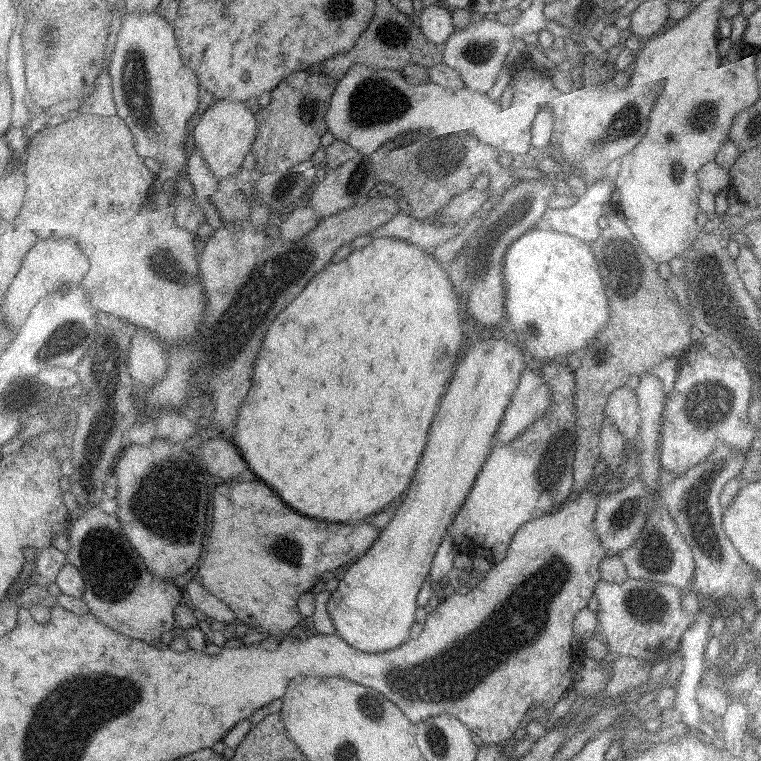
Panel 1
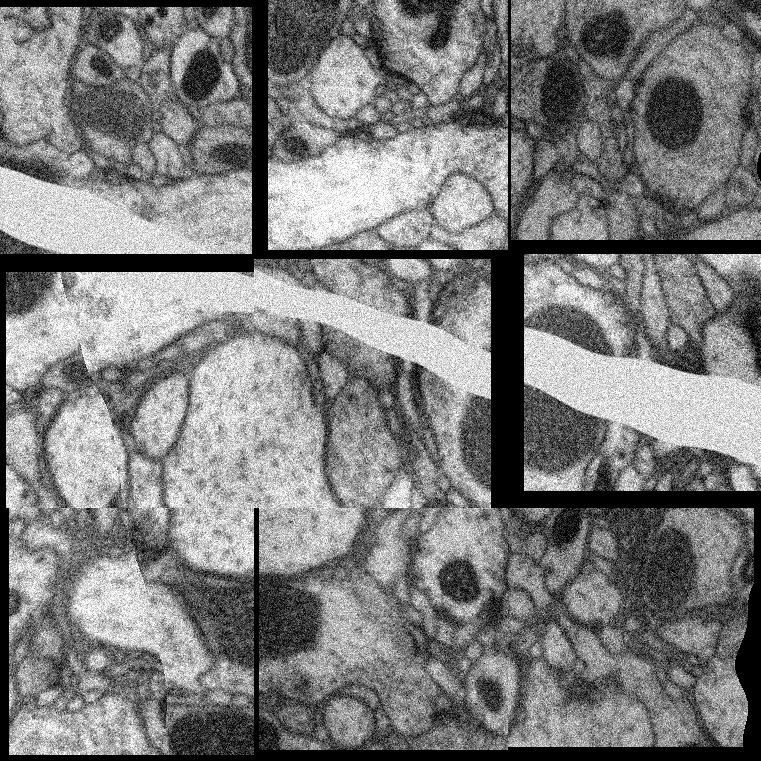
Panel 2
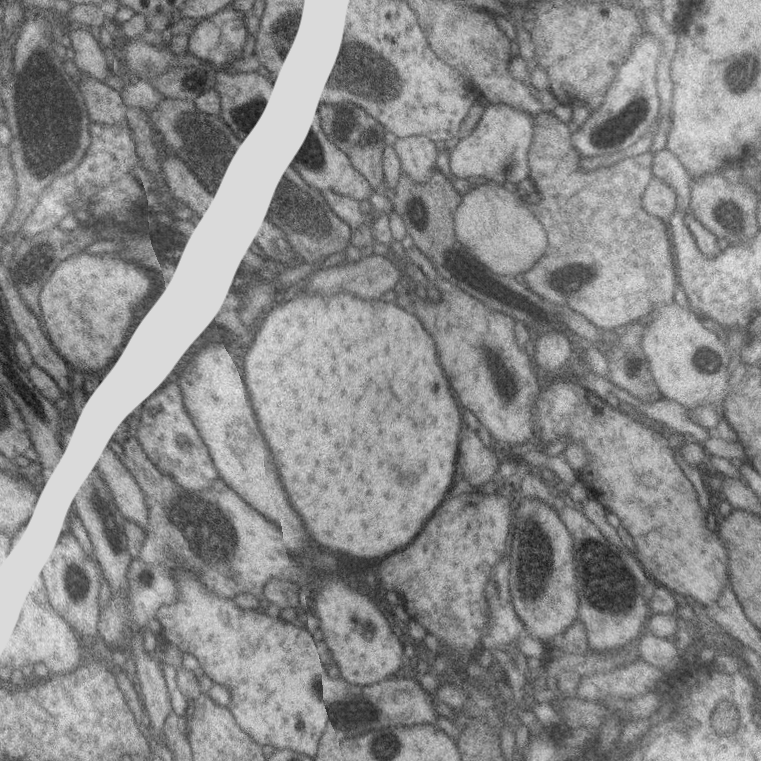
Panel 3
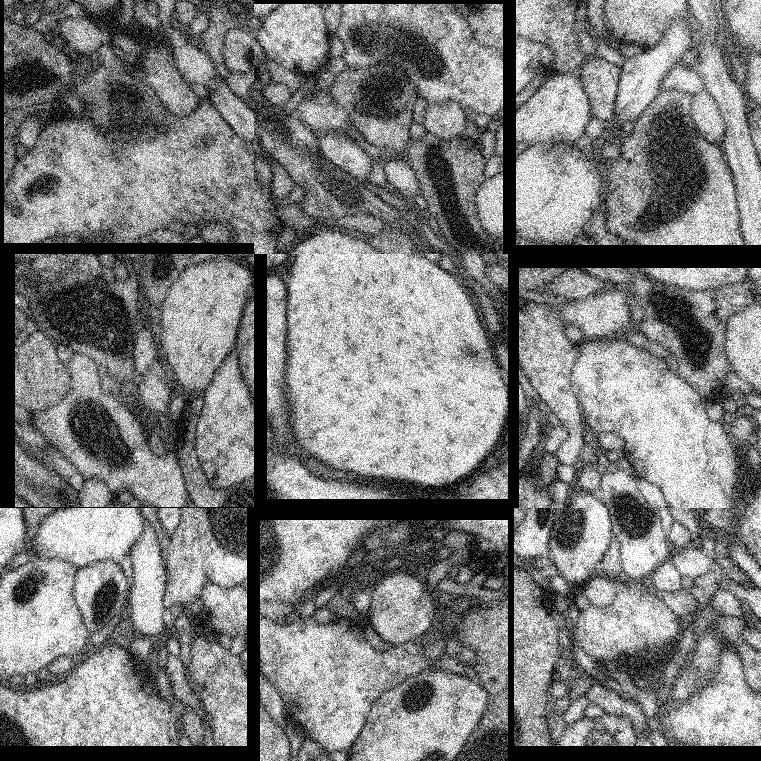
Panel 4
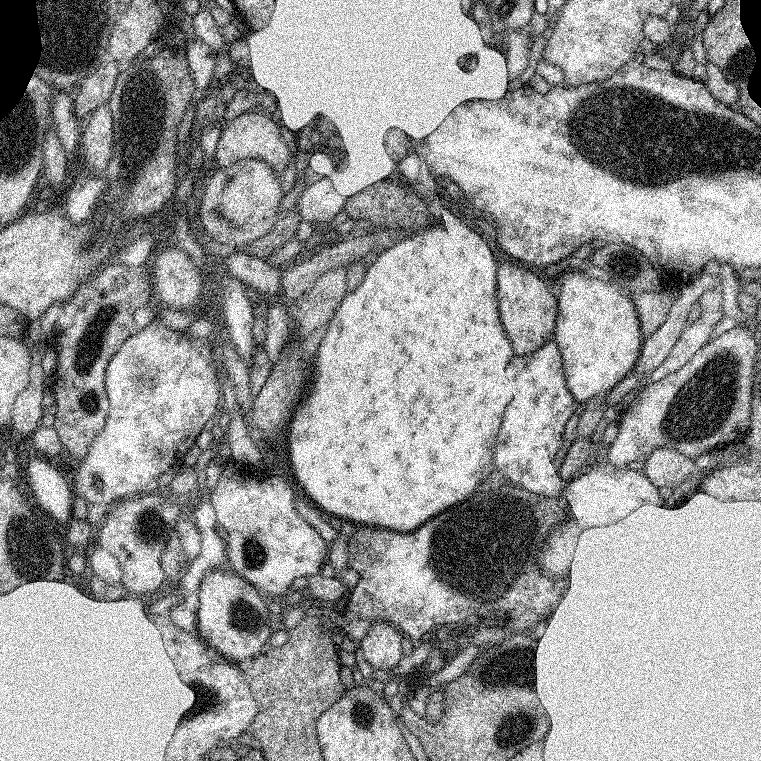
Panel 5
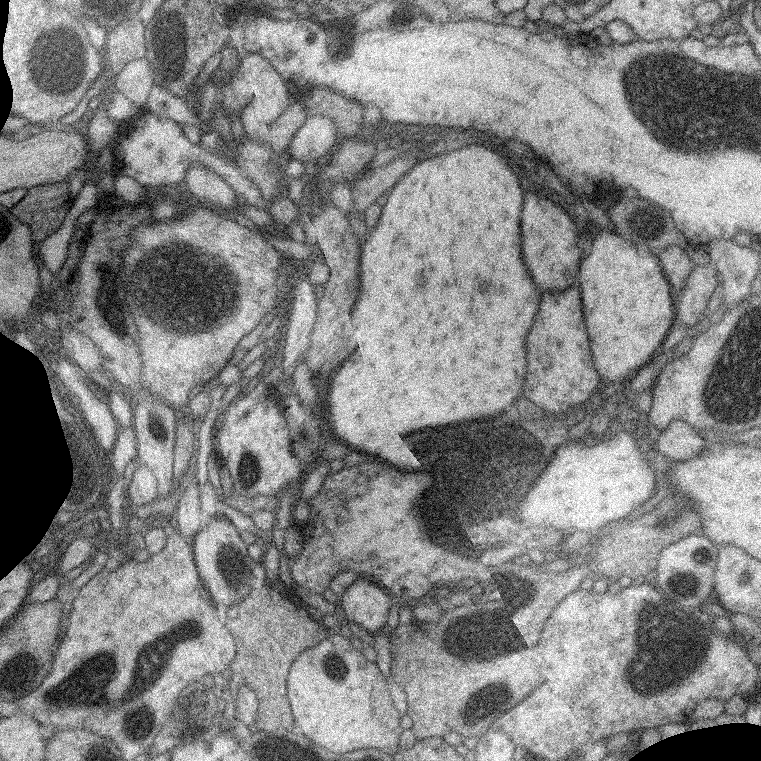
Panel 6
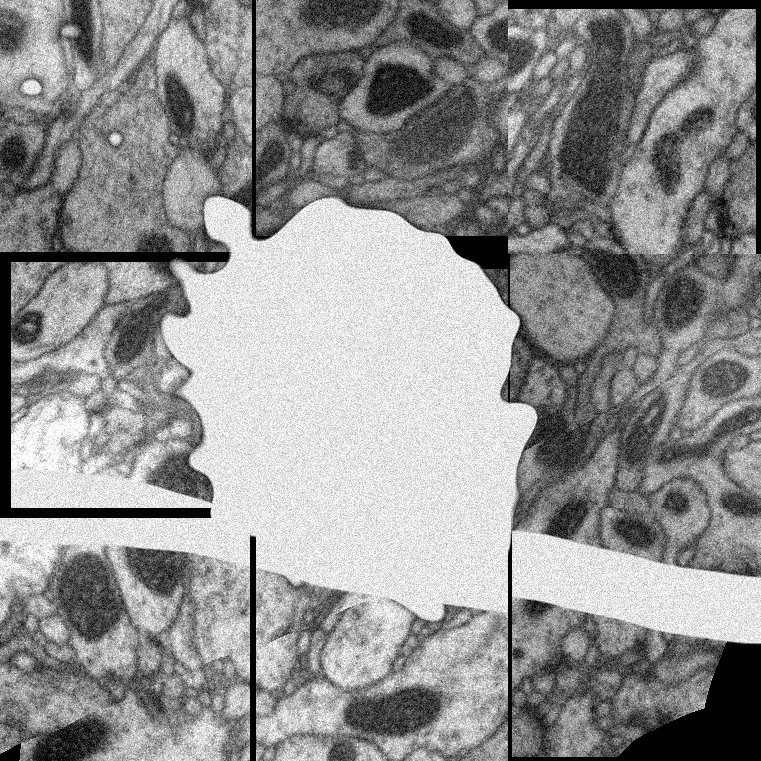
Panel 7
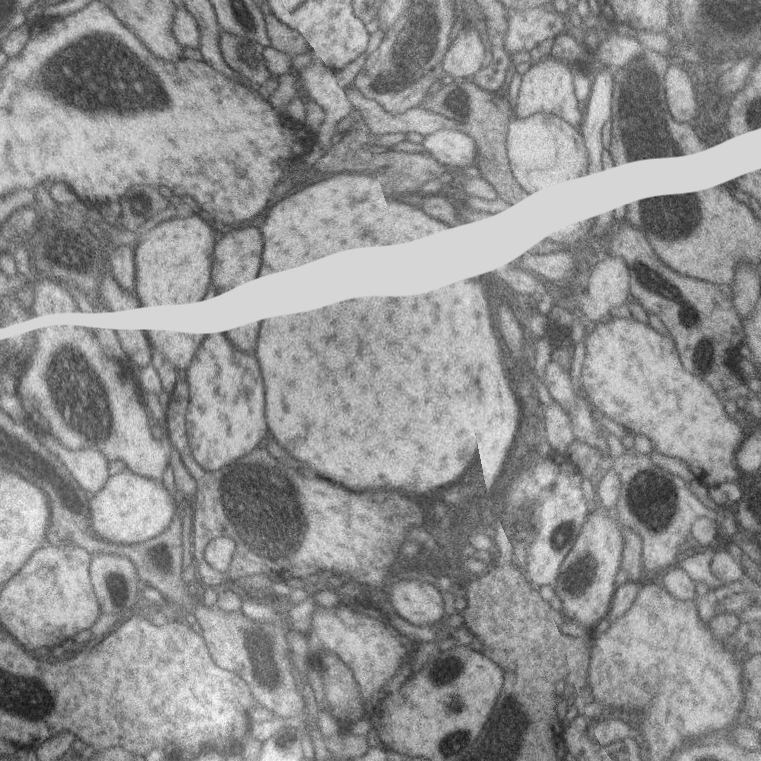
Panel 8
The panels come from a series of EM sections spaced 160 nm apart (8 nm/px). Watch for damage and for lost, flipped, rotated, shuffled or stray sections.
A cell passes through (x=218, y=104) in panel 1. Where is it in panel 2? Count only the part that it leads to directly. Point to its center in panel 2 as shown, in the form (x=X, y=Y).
(x=344, y=79)

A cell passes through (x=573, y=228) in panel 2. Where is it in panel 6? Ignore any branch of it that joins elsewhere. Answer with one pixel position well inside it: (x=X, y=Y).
(x=151, y=150)

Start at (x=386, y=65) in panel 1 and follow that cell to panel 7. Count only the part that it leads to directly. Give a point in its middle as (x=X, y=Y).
(x=419, y=24)

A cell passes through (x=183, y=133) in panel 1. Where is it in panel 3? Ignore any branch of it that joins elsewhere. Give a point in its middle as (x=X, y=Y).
(x=496, y=153)

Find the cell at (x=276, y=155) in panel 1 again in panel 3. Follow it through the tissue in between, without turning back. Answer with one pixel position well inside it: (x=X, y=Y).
(x=357, y=135)

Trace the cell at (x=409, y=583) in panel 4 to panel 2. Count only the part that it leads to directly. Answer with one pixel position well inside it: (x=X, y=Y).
(x=351, y=721)

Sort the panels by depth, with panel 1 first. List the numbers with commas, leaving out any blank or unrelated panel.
1, 7, 3, 4, 8, 5, 6, 2

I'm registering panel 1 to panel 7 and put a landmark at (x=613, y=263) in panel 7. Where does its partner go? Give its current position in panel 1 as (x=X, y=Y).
(x=620, y=253)

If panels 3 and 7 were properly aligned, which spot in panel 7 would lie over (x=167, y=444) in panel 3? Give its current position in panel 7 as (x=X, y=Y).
(x=550, y=411)

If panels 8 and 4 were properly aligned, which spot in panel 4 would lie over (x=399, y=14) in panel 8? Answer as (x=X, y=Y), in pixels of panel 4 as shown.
(x=369, y=42)

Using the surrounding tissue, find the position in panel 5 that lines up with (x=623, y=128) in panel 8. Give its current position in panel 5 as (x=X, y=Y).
(x=157, y=167)

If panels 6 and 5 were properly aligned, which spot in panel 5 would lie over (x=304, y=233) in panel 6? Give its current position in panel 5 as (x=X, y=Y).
(x=259, y=282)

